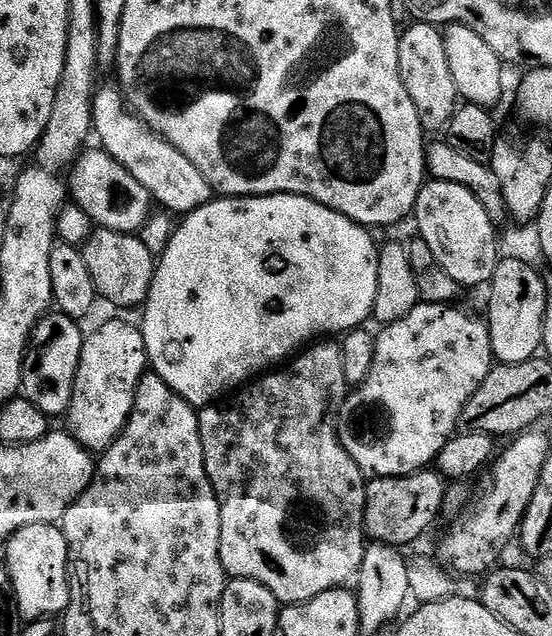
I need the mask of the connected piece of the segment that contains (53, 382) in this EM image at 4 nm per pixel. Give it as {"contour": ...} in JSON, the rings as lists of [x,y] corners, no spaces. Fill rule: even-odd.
{"contour":[[[55,310],[40,318],[31,332],[31,341],[27,344],[27,353],[23,359],[21,396],[33,402],[33,406],[37,406],[37,410],[49,418],[66,417],[71,405],[85,339],[85,332],[79,328],[82,327],[76,321]]]}

